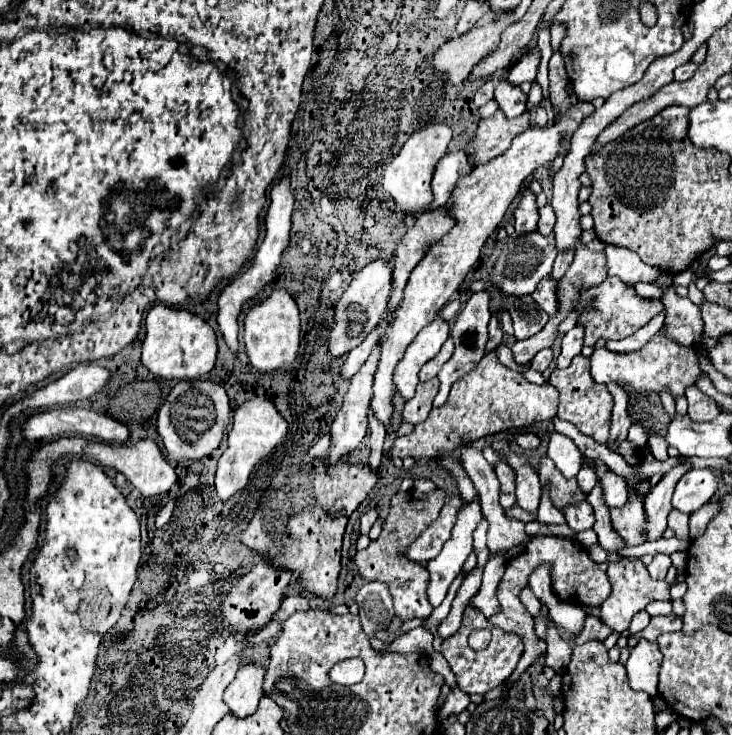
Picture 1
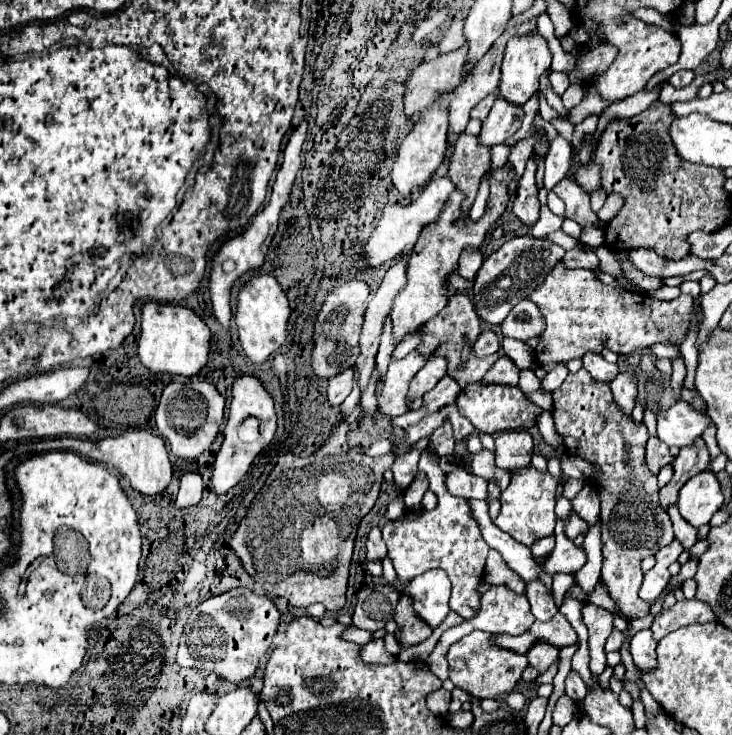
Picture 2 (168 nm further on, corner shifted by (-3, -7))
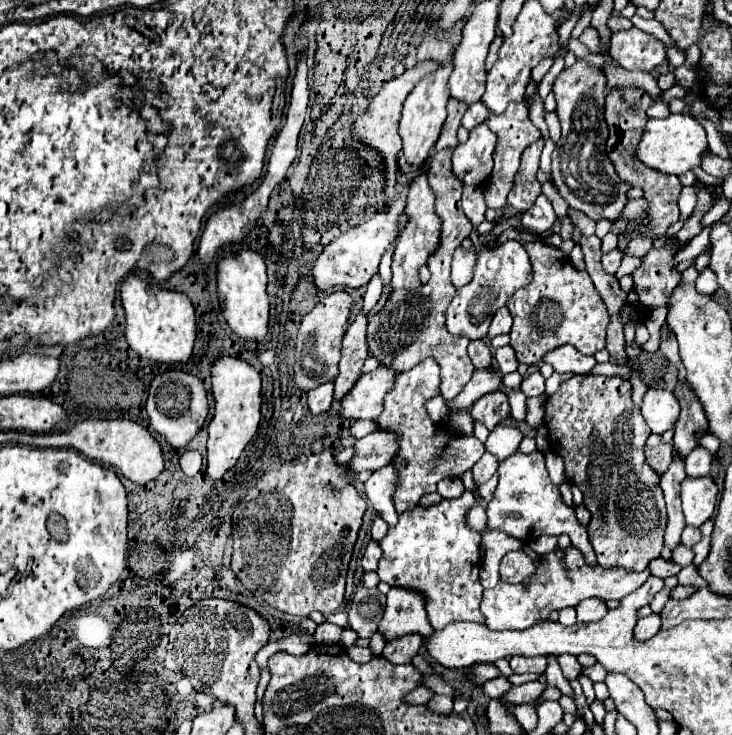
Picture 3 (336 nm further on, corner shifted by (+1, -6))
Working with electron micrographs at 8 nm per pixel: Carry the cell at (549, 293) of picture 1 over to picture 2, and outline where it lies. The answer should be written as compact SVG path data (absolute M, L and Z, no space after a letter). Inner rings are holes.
M564 263L544 279L530 297L546 319L546 331L540 335L540 345L534 349L538 363L566 363L580 359L584 353L600 353L604 347L630 355L650 349L654 343L682 345L692 321L692 295L680 295L674 301L658 301L636 291L620 291L604 285L592 269L566 269Z

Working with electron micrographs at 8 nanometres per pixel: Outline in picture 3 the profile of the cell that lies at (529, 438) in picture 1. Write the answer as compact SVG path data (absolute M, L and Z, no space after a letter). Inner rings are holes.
M498 424L486 440L486 450L492 452L498 460L504 460L504 456L512 456L512 452L518 450L520 440L522 440L522 432L518 428Z

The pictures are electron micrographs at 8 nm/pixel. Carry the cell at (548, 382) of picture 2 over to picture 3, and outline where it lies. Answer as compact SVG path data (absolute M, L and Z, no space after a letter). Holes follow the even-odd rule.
M532 372L532 374L528 374L524 380L522 380L522 392L524 392L524 396L542 396L544 394L544 376L540 374L540 372Z

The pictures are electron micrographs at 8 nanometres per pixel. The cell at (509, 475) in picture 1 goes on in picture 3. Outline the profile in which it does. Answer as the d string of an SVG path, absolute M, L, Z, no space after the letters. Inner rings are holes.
M426 358L408 372L402 372L394 380L394 388L384 396L384 410L376 418L378 430L388 430L398 436L400 450L392 456L390 464L398 472L398 484L394 492L394 508L398 514L418 506L424 494L436 492L436 484L448 476L460 476L472 468L484 454L484 444L474 436L450 434L450 430L434 424L426 412L426 402L440 394L440 366L436 360Z

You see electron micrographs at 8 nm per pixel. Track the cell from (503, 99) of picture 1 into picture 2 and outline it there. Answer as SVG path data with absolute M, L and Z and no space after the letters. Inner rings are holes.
M498 99L490 111L490 115L486 117L480 137L482 143L486 143L488 147L494 147L498 143L504 143L506 139L510 139L522 125L524 119L524 111L520 105L512 105L506 99Z

